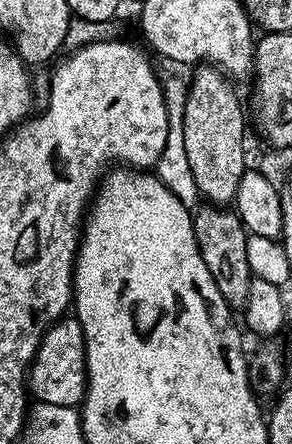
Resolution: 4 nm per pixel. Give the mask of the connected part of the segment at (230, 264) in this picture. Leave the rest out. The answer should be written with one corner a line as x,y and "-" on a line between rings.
207,205
194,214
193,230
195,231
196,245
199,247
207,271
211,274
211,279
215,282
215,287
219,288
219,293
223,295
224,301
230,305
231,309
242,310
246,305
253,276
250,264
247,263
249,233
241,218
236,212

